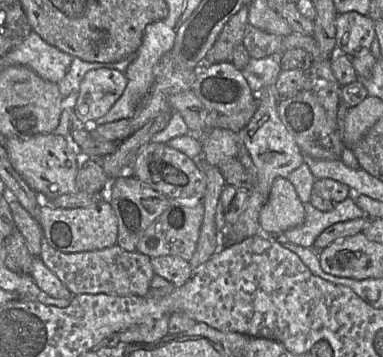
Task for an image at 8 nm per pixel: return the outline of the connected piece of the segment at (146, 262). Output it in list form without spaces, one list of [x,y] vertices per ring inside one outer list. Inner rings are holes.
[[[44,233],[39,258],[73,295],[145,296],[151,289],[150,281],[155,274],[151,258],[140,252],[129,252],[115,244],[96,251],[64,253],[49,245]]]

